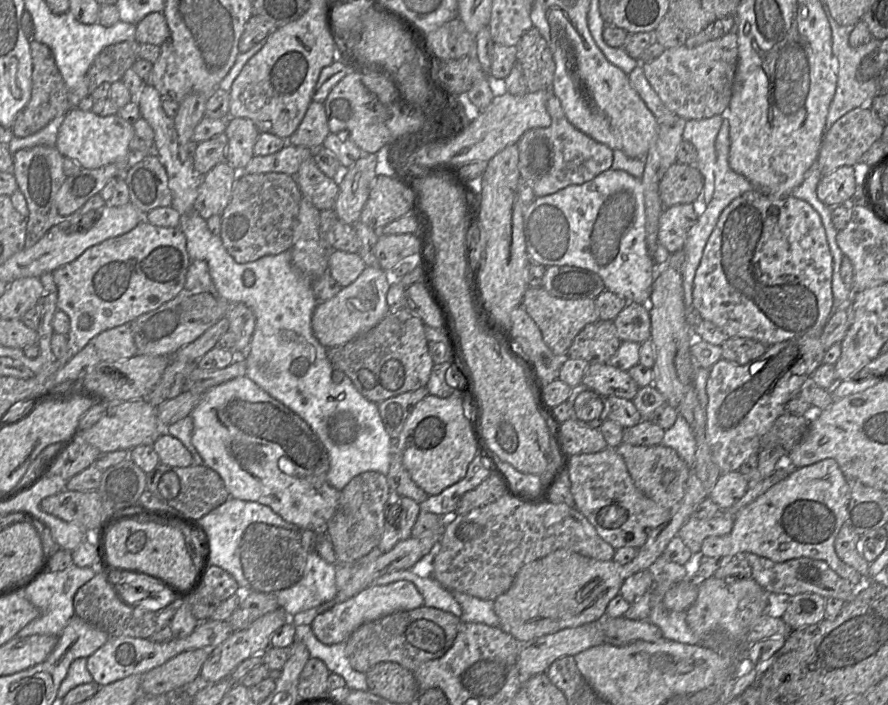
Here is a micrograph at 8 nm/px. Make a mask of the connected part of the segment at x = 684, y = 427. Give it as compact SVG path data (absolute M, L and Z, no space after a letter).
M678 415L674 425L665 430L661 444L674 449L688 464L693 464L696 454L696 440L691 427L682 415Z

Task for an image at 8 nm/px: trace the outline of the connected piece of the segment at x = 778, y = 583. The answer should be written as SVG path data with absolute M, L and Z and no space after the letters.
M750 552L739 553L734 557L744 558L748 562L752 571L751 577L769 594L816 593L824 598L839 598L847 602L856 593L857 587L840 577L822 560L799 557L784 562L774 562Z

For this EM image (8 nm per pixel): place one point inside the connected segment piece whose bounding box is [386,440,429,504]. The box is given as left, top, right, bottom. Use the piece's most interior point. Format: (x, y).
(399, 480)

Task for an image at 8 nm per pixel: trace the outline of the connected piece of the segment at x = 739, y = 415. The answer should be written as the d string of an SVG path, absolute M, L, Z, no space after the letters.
M820 336L785 340L768 346L758 359L739 365L720 359L709 369L706 384L708 403L706 407L706 437L714 462L721 474L739 471L740 466L752 455L758 454L761 437L771 428L775 420L785 413L786 403L800 390L805 381L822 364L825 354Z

